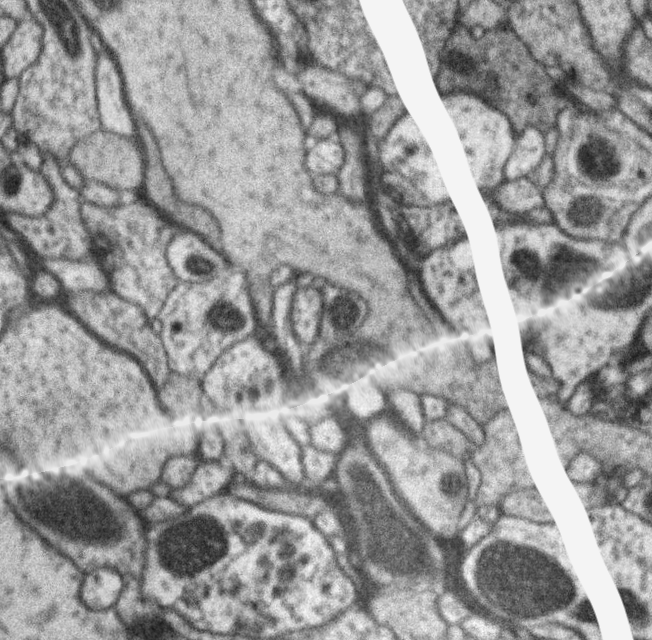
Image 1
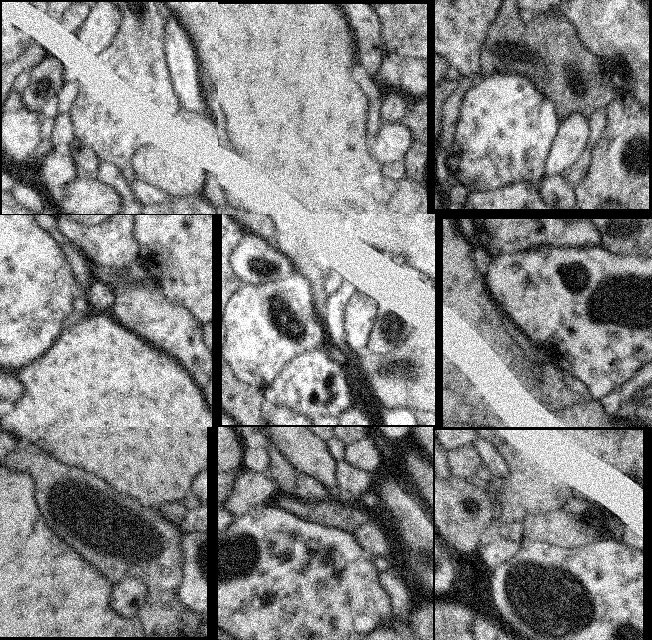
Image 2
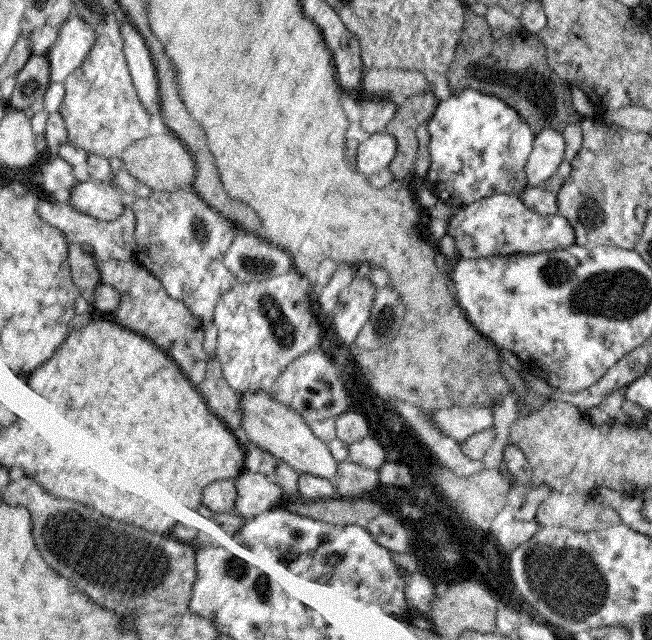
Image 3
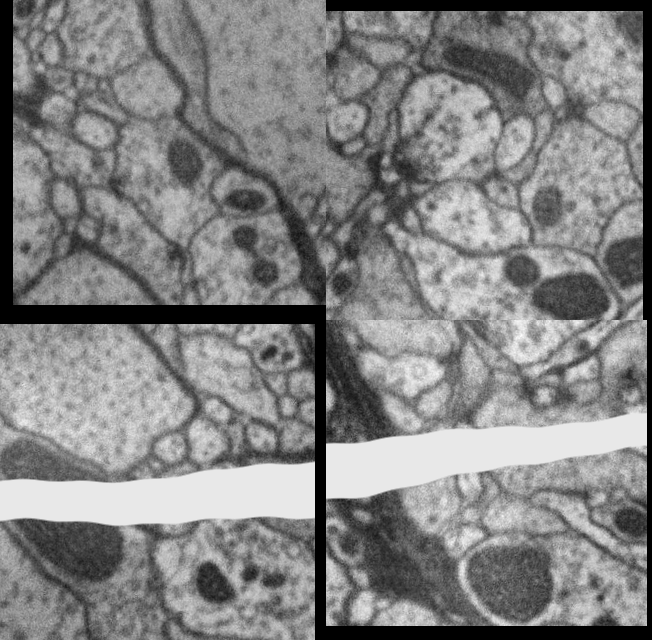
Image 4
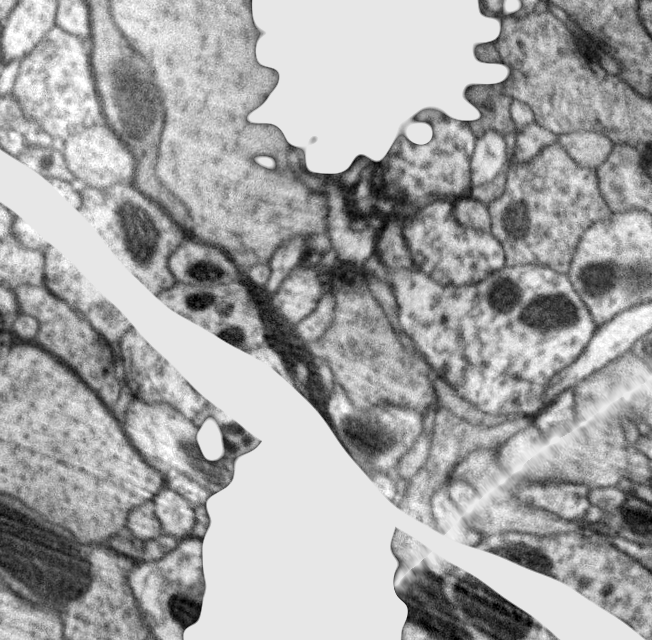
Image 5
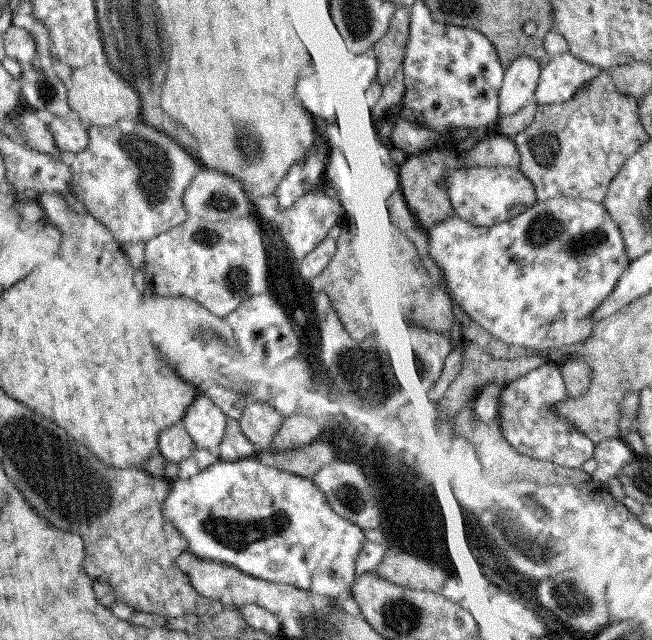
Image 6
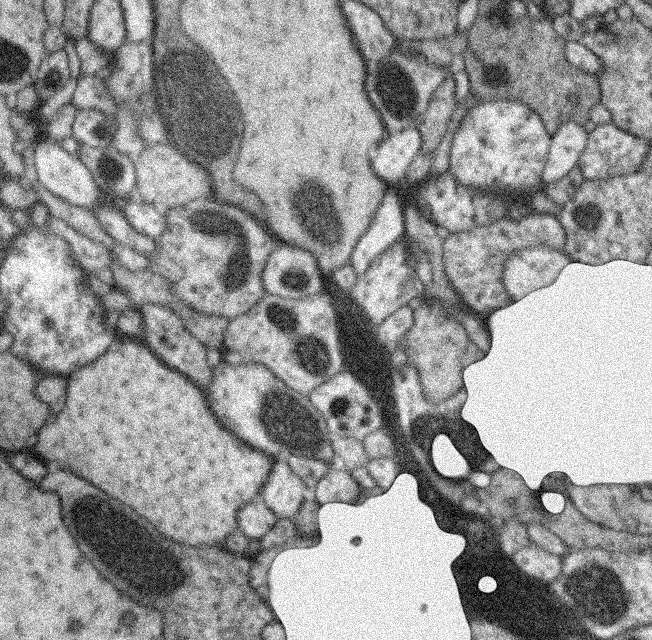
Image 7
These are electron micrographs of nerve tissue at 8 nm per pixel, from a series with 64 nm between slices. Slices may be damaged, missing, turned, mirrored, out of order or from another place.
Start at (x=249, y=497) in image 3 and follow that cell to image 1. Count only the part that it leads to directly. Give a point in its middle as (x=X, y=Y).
(x=212, y=478)

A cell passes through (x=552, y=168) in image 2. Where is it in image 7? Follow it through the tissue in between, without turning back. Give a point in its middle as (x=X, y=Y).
(x=568, y=141)

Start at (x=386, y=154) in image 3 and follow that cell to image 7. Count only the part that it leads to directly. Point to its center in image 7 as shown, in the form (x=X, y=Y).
(x=390, y=160)

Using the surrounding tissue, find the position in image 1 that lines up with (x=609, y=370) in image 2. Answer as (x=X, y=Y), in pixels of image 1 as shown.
(x=577, y=356)

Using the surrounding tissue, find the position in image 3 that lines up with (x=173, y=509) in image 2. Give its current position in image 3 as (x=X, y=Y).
(x=175, y=526)

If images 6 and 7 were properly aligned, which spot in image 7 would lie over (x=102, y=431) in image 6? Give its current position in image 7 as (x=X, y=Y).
(x=174, y=508)

